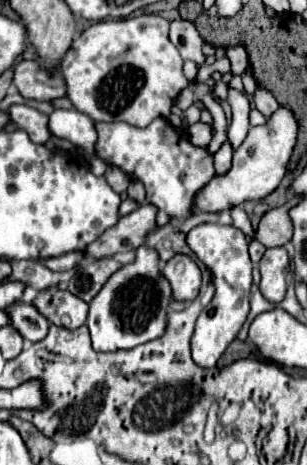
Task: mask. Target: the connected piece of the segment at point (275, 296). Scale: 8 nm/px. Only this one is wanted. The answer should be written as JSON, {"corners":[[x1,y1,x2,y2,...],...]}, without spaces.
{"corners":[[269,248,261,262,261,294,273,302,279,304,285,298,287,290,287,272,289,272,289,254,285,248]]}

